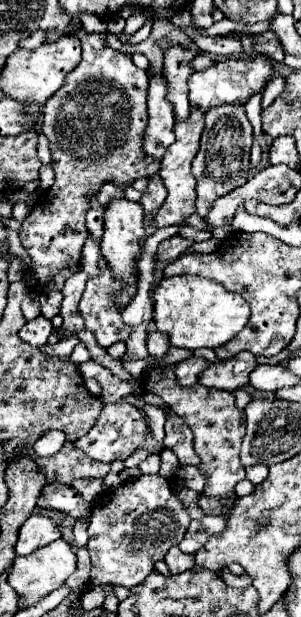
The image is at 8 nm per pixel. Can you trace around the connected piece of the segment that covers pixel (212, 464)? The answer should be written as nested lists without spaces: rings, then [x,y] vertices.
[[[150,332],[148,334],[148,354],[157,358],[156,362],[146,371],[145,376],[142,376],[142,386],[146,392],[150,394],[158,394],[164,404],[170,406],[170,410],[174,414],[178,414],[180,418],[184,418],[184,422],[192,428],[194,432],[194,450],[196,454],[200,456],[204,468],[202,474],[206,476],[206,488],[204,488],[204,494],[208,496],[220,496],[222,498],[222,504],[228,504],[232,498],[236,498],[234,494],[234,486],[246,478],[244,474],[244,468],[240,464],[240,458],[238,458],[238,452],[240,452],[240,444],[242,444],[242,438],[244,438],[244,424],[246,424],[246,416],[244,416],[244,410],[240,410],[236,404],[234,404],[234,394],[232,392],[226,392],[226,390],[216,390],[216,388],[206,388],[202,384],[194,384],[194,386],[180,386],[176,382],[176,376],[173,372],[173,366],[163,366],[161,361],[168,354],[168,348],[170,348],[170,340],[164,332]]]

